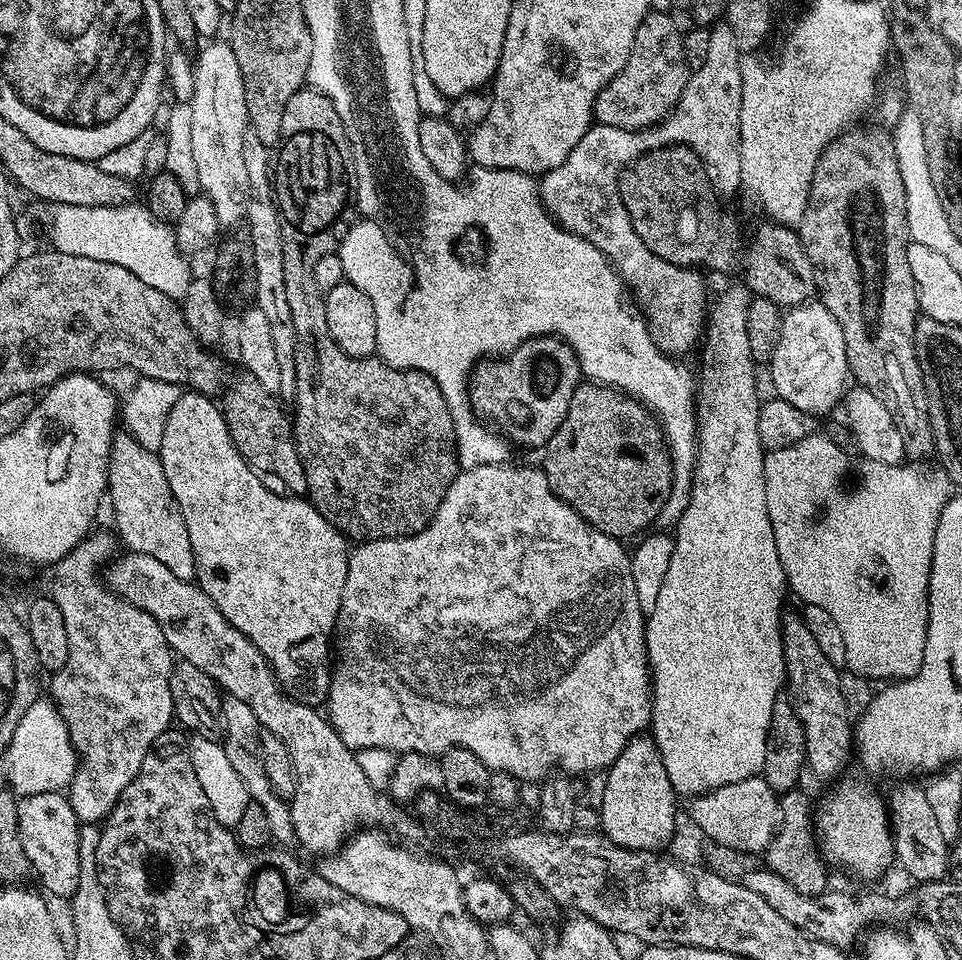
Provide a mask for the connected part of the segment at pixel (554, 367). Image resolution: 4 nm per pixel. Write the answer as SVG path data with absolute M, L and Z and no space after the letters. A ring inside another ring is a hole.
M535 336L503 358L481 360L468 382L468 401L477 417L495 425L513 445L543 446L566 418L570 398L581 383L575 350L558 336Z

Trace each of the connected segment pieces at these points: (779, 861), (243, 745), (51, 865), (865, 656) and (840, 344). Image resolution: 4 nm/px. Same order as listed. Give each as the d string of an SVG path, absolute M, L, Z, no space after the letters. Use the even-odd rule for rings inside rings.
M800 791L786 792L779 797L780 815L776 836L770 842L768 849L762 853L762 860L769 870L778 874L778 878L786 878L786 882L790 882L790 886L794 886L798 894L821 896L830 888L828 884L829 865L818 851L818 844L814 839L812 825L814 804L808 801L806 793Z
M228 696L222 704L222 743L226 750L226 758L234 765L238 778L246 786L251 803L262 806L266 813L266 819L270 821L270 834L273 841L280 846L291 845L296 839L294 822L291 820L289 801L283 796L277 796L275 790L268 785L264 760L260 757L260 723L256 721L255 714L250 710L246 702L242 702L236 696Z
M59 791L21 796L17 799L16 809L22 850L26 850L26 858L34 876L40 879L39 887L49 897L52 895L70 898L78 890L80 877L78 846L82 821L74 814L67 795Z
M813 434L802 438L802 442L794 442L794 446L786 446L782 450L768 452L764 457L764 477L766 478L766 510L770 514L772 529L776 535L778 558L784 567L784 578L787 587L804 604L822 606L834 622L838 622L838 630L842 630L842 638L846 642L846 664L860 676L892 676L891 678L911 678L924 661L924 647L928 644L928 579L932 569L934 554L934 534L938 530L938 515L932 512L932 496L916 484L911 488L908 484L892 484L896 480L895 464L883 464L868 460L864 468L864 481L849 496L840 496L840 479L848 468L848 456L832 440L821 434Z
M819 302L800 304L783 313L778 346L770 361L775 395L798 406L806 414L823 418L832 407L841 403L850 373L846 358L842 326L834 322L834 314Z

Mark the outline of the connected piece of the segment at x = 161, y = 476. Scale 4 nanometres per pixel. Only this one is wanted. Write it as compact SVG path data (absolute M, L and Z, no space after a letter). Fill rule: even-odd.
M125 430L117 431L115 433L115 435L113 435L113 438L112 438L112 449L110 450L110 454L108 455L108 491L106 493L106 496L107 496L107 499L109 501L112 499L112 516L113 516L114 519L116 519L116 532L117 533L115 532L115 535L118 537L118 540L119 540L118 535L120 535L121 542L125 544L123 547L125 549L127 549L127 551L137 552L138 554L150 554L150 558L158 558L158 562L162 562L162 566L166 566L166 570L168 572L173 572L174 575L179 578L179 580L191 581L193 579L193 577L195 577L195 575L196 575L196 559L194 558L194 554L192 553L192 547L190 546L190 534L186 530L186 522L182 518L182 510L180 509L180 507L178 506L178 502L174 498L174 490L170 490L170 482L166 478L166 470L162 470L162 462L160 461L159 455L157 455L157 453L155 451L152 451L152 450L147 449L146 447L140 445L138 443L138 441L136 441L131 436L131 434L128 431L125 431Z

